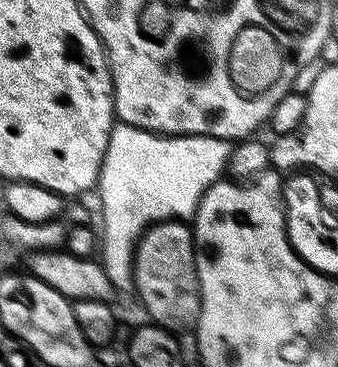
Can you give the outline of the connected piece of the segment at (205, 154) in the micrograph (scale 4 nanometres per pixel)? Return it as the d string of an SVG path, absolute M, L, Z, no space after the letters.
M122 122L111 129L97 193L103 207L101 263L118 295L135 292L135 246L140 236L160 220L194 217L209 186L226 173L232 147L232 141L216 136L170 136Z

